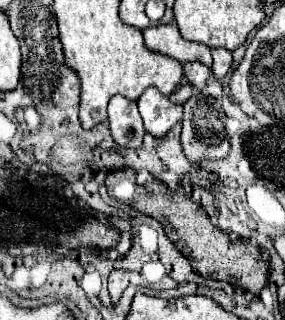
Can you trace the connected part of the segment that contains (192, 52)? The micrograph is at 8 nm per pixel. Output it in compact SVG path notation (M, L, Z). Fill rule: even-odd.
M168 23L168 25L156 25L156 27L148 27L142 31L144 35L144 45L148 51L154 53L162 53L168 55L180 63L186 61L198 61L202 65L212 65L212 53L206 45L202 43L194 43L194 41L186 41L180 37L176 23Z

